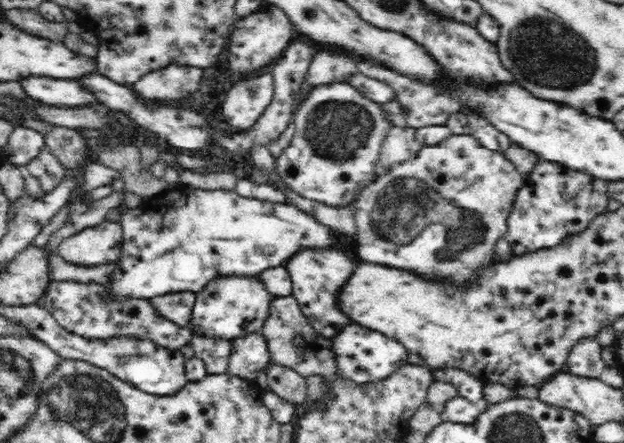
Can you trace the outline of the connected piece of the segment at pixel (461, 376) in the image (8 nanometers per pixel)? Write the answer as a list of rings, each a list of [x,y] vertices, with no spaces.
[[[440,366],[432,369],[432,375],[436,381],[452,384],[458,390],[458,396],[482,403],[483,381],[474,374],[456,367]]]

